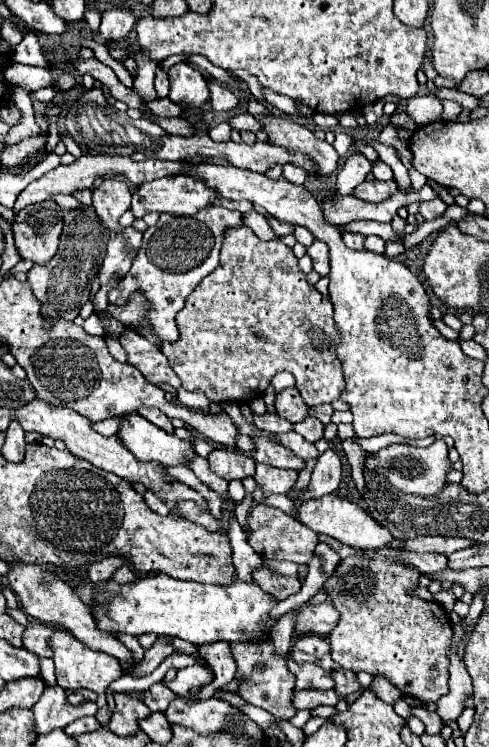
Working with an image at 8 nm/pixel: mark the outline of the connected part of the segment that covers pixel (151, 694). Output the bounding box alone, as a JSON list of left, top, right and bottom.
[143,682,193,712]

